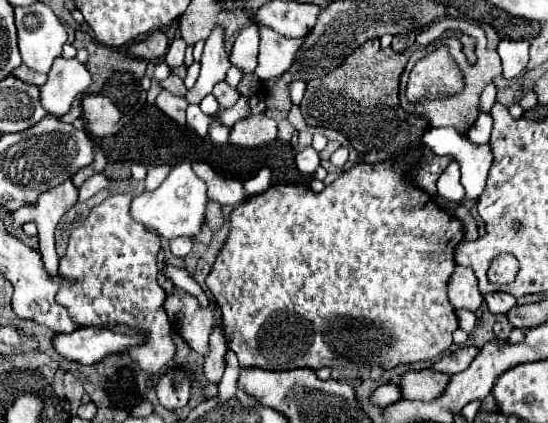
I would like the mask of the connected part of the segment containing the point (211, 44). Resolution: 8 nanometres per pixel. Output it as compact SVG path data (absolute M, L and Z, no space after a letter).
M215 27L215 31L205 41L205 49L203 49L203 57L201 57L201 73L199 73L195 87L191 91L187 91L187 101L201 103L201 99L205 95L209 95L219 81L225 79L229 67L231 67L231 63L229 63L229 55L227 55L225 43L223 43L223 29Z

